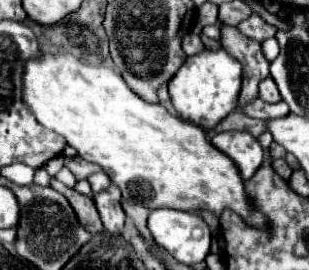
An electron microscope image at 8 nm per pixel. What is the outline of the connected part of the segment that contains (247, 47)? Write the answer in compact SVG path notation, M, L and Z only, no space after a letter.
M223 23L219 27L221 27L221 43L243 65L243 89L235 107L235 111L241 113L247 103L253 103L259 97L257 93L259 83L261 79L269 77L269 61L261 51L261 43L243 37L237 31L237 27L229 27Z

